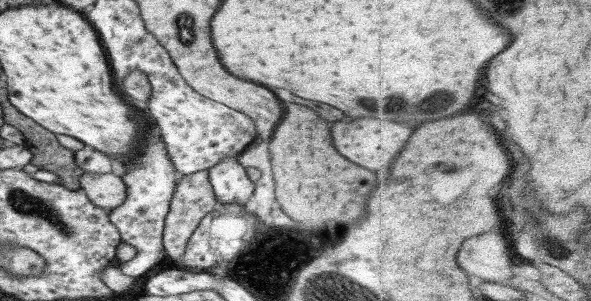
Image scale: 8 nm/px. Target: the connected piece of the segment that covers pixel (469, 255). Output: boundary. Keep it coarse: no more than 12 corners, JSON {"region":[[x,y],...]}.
{"region":[[499,230],[468,238],[459,260],[469,275],[507,283],[511,252]]}

